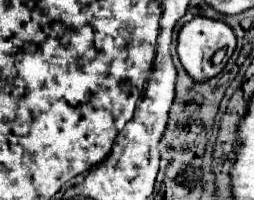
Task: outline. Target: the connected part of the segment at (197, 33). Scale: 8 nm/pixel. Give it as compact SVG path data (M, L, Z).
M194 17L178 33L180 61L196 81L206 81L222 71L224 63L212 63L212 55L222 47L228 49L226 57L230 57L236 47L236 35L224 21L218 19Z

